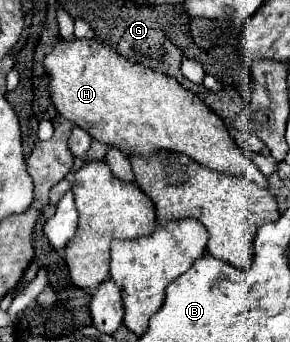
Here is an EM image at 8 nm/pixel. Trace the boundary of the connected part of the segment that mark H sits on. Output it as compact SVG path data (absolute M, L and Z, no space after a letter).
M96 38L58 40L44 56L44 70L50 78L48 92L56 112L98 142L116 146L124 154L136 152L140 156L150 156L156 150L182 152L210 170L244 176L268 188L266 176L236 148L220 116L172 76L136 64Z

